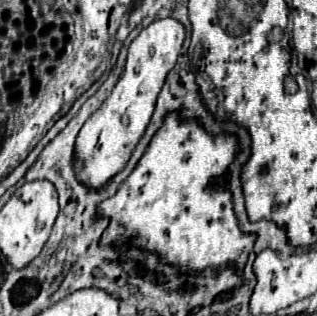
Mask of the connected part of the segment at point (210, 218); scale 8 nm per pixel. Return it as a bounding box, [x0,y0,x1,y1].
[97,113,257,273]

